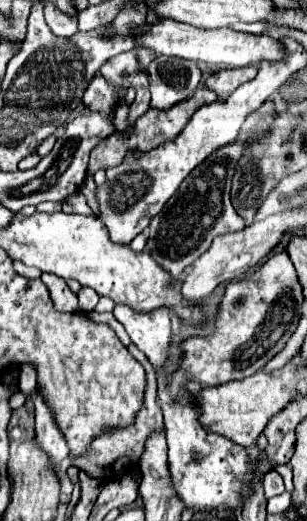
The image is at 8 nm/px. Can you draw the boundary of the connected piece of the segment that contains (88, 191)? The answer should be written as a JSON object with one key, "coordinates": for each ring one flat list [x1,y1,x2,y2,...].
{"coordinates":[[88,175,88,177,84,179,84,185,80,187,80,191,82,191,82,195,86,197,86,201,88,201,90,209,94,211,94,215,98,217,98,215,100,215,100,205,98,205,98,197,96,197,96,183,94,183,92,175]]}

